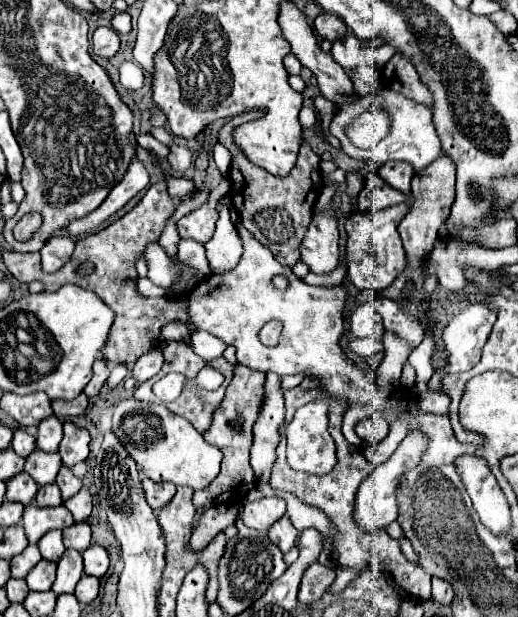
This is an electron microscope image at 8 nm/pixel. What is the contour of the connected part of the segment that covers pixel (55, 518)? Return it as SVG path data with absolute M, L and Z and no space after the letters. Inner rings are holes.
M29 503L25 507L21 523L25 527L25 535L27 535L29 543L35 545L45 533L49 533L53 529L71 527L75 521L73 521L73 517L65 505L61 505L61 507L39 507L35 503Z

